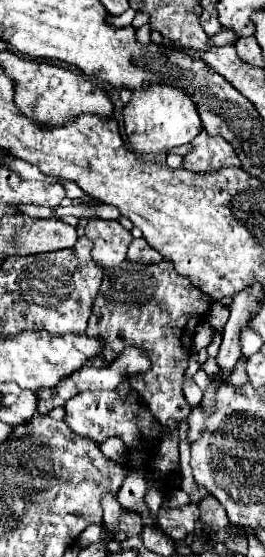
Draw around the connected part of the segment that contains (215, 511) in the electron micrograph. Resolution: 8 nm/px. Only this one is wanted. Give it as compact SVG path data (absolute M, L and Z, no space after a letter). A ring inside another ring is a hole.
M205 496L201 502L201 520L211 526L211 528L221 528L221 526L229 526L225 508L213 498L213 496Z

